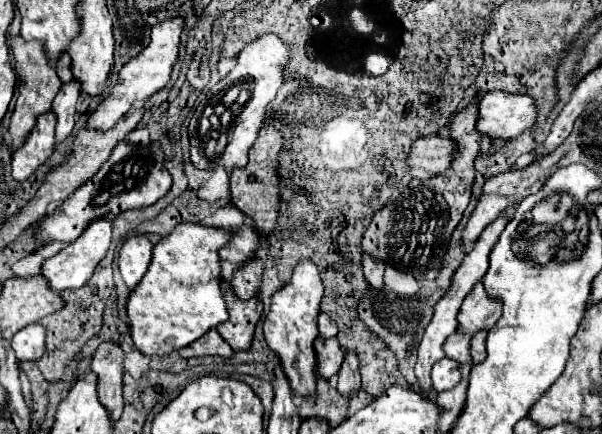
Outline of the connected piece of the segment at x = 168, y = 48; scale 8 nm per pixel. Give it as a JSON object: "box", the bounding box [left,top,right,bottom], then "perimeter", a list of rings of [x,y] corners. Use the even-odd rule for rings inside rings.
{"box":[87,16,185,130],"perimeter":[[[181,16],[153,26],[149,46],[145,46],[141,54],[137,54],[135,58],[131,58],[131,60],[119,70],[119,80],[117,80],[117,84],[115,84],[111,96],[89,116],[87,128],[109,130],[131,106],[135,106],[137,102],[147,100],[149,96],[153,96],[155,92],[159,92],[163,86],[169,84],[173,66],[175,66],[175,62],[177,62],[177,58],[179,58],[179,44],[181,44],[183,26],[185,26],[185,22],[183,22]]]}

